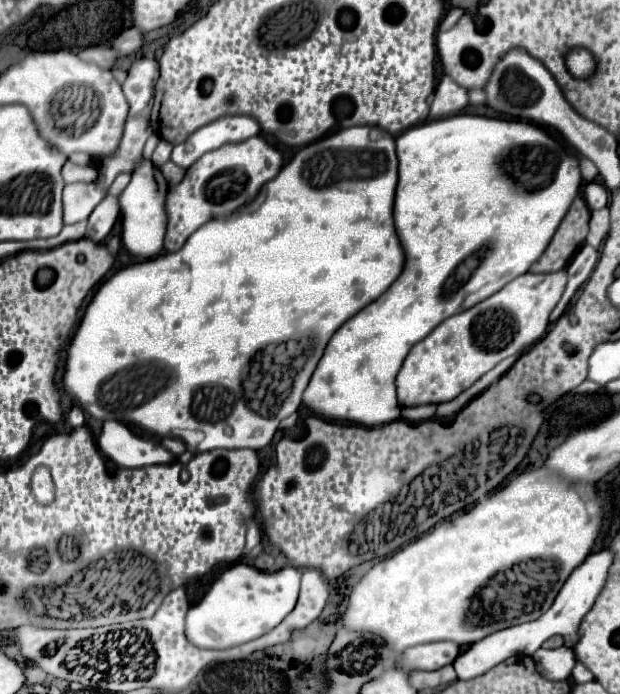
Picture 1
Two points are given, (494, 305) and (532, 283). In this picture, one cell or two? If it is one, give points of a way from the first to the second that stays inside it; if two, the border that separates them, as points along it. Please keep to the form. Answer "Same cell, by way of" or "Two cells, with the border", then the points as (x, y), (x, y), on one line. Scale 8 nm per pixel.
Same cell, by way of (515, 286)

